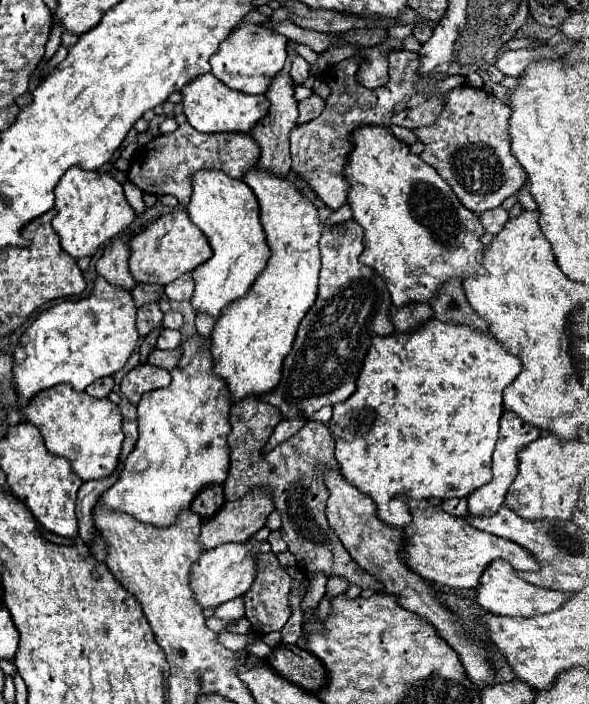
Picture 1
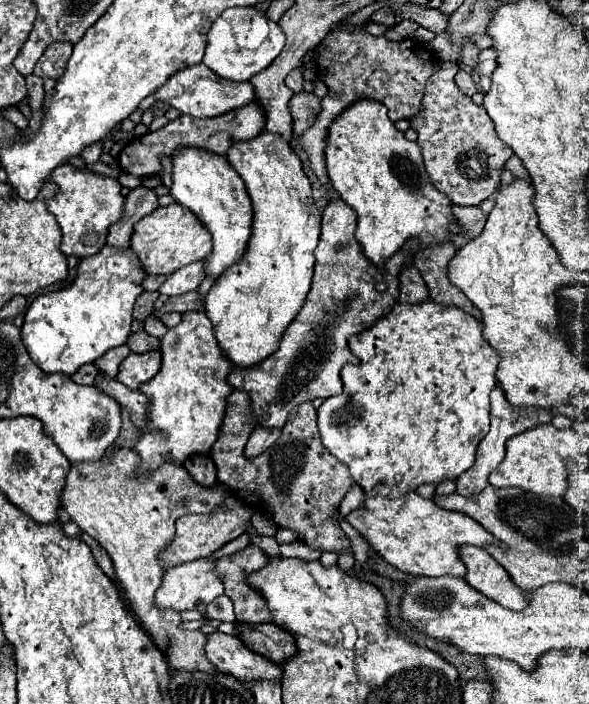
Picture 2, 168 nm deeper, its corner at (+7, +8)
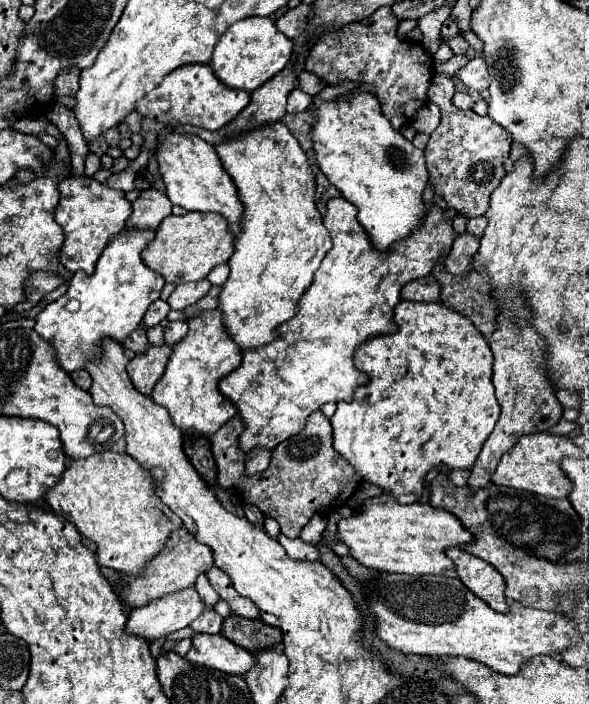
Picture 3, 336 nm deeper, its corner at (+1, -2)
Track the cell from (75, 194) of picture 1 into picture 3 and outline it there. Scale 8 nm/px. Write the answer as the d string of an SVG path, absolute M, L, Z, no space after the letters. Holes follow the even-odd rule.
M66 177L58 183L58 189L60 203L54 211L54 219L64 231L60 263L72 273L82 269L88 275L92 275L98 257L108 245L108 239L112 239L116 233L120 233L120 229L124 229L132 207L128 205L128 199L124 197L122 191L110 189L94 181L92 177Z

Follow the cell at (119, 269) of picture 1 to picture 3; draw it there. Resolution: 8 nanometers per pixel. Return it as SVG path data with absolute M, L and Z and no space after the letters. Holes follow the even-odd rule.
M146 189L132 203L132 215L126 221L126 227L134 229L156 229L170 213L172 201L158 189Z

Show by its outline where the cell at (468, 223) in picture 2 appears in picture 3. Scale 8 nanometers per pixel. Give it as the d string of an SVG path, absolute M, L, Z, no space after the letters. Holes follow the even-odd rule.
M464 231L462 235L456 237L452 251L446 257L446 269L454 275L464 275L468 271L472 271L472 259L478 251L478 237L470 235L468 231Z

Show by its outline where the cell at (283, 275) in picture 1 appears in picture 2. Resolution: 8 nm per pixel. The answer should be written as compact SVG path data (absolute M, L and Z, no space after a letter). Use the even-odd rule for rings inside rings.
M262 131L252 141L242 141L230 147L226 157L238 175L246 179L246 191L254 209L254 231L244 259L232 265L206 295L206 317L212 321L218 345L228 361L234 367L250 369L250 365L260 365L266 357L270 357L270 353L278 349L286 327L300 313L306 301L312 281L314 249L320 237L320 211L314 205L310 181L302 171L298 155L292 153L290 145L280 135Z

